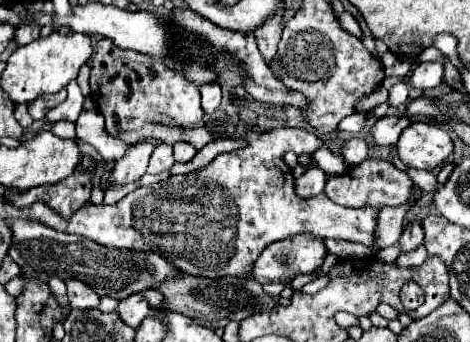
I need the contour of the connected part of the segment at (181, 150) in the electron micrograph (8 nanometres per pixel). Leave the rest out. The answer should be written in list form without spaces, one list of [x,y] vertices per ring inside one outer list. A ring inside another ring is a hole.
[[[187,142],[173,144],[173,152],[175,152],[175,160],[177,162],[187,162],[187,160],[191,160],[197,154],[197,150],[191,144],[187,144]]]

